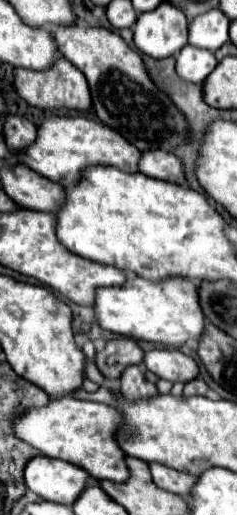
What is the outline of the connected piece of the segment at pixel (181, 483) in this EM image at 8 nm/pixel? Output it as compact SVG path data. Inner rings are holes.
M151 463L149 465L149 471L151 471L151 477L153 477L153 481L155 481L157 487L167 489L167 491L177 493L177 495L187 495L191 491L193 483L197 481L189 473L175 471L175 469L165 467L165 465L159 465L159 463Z

